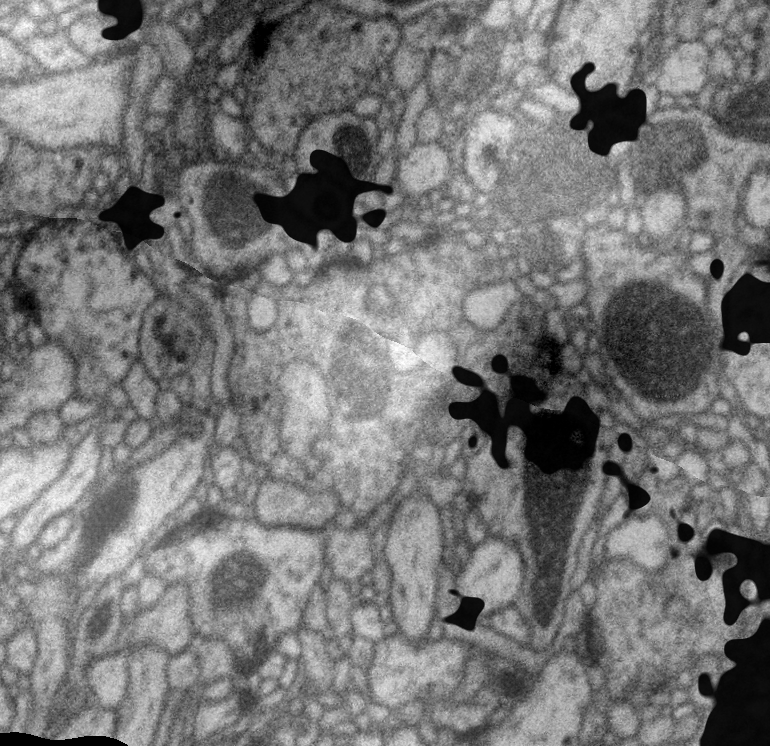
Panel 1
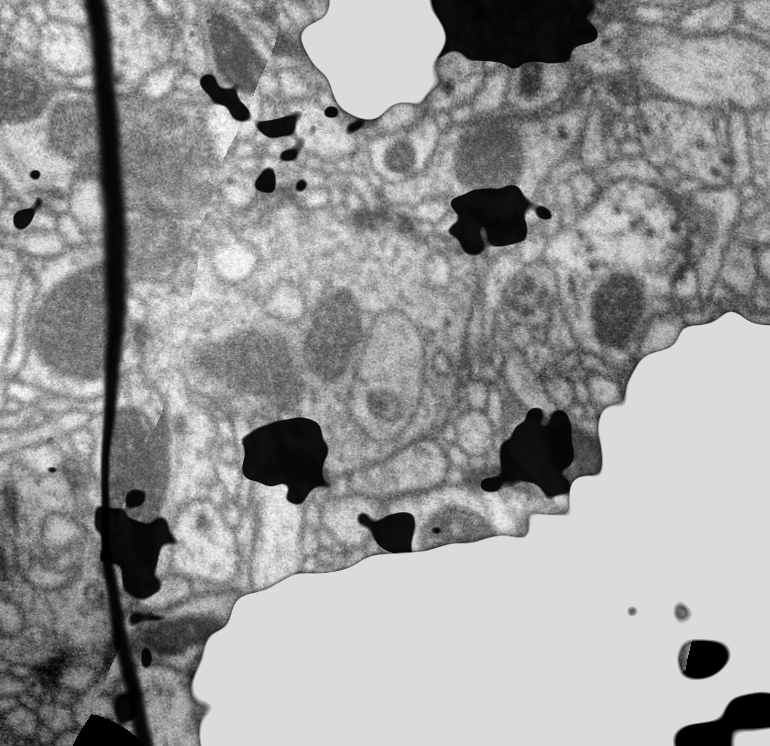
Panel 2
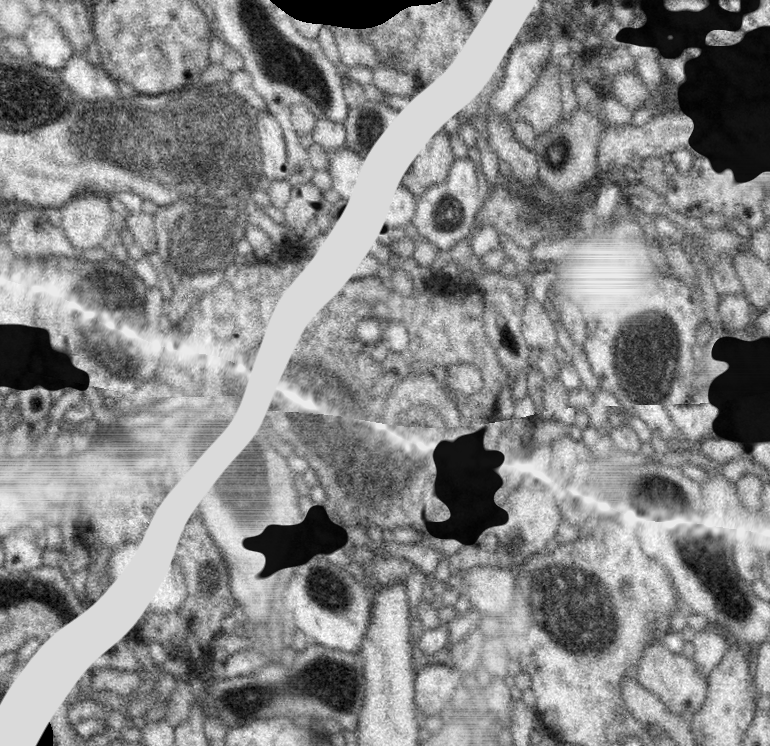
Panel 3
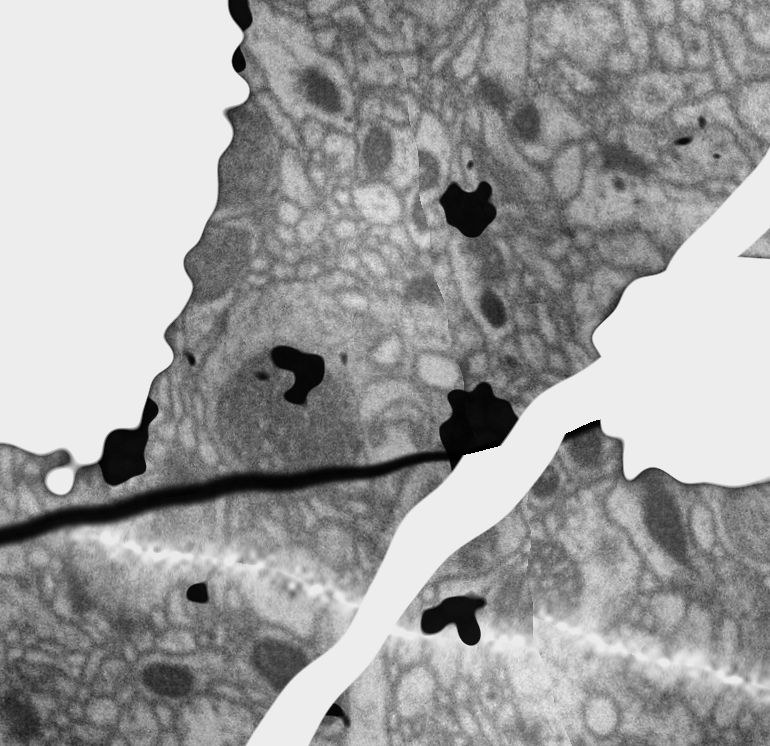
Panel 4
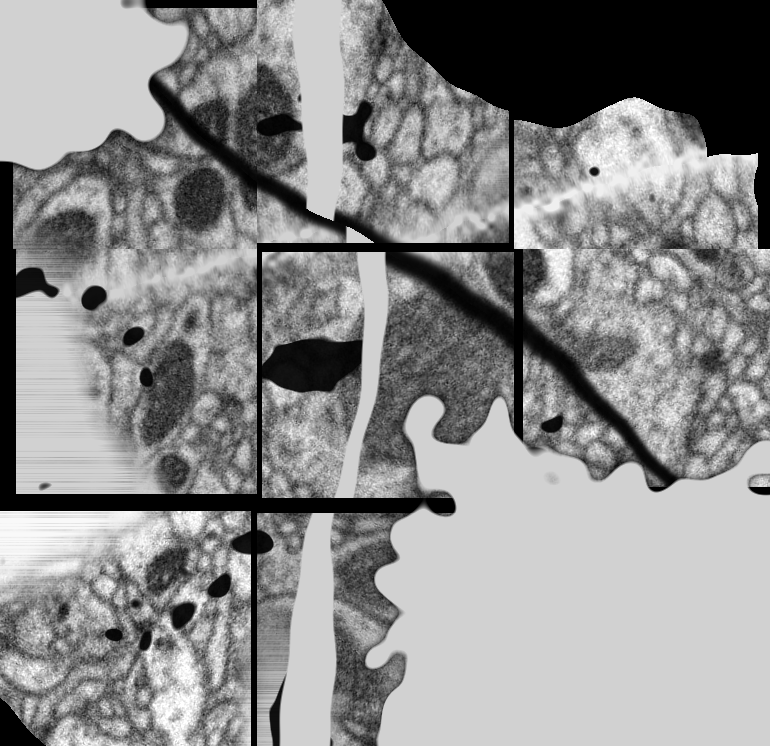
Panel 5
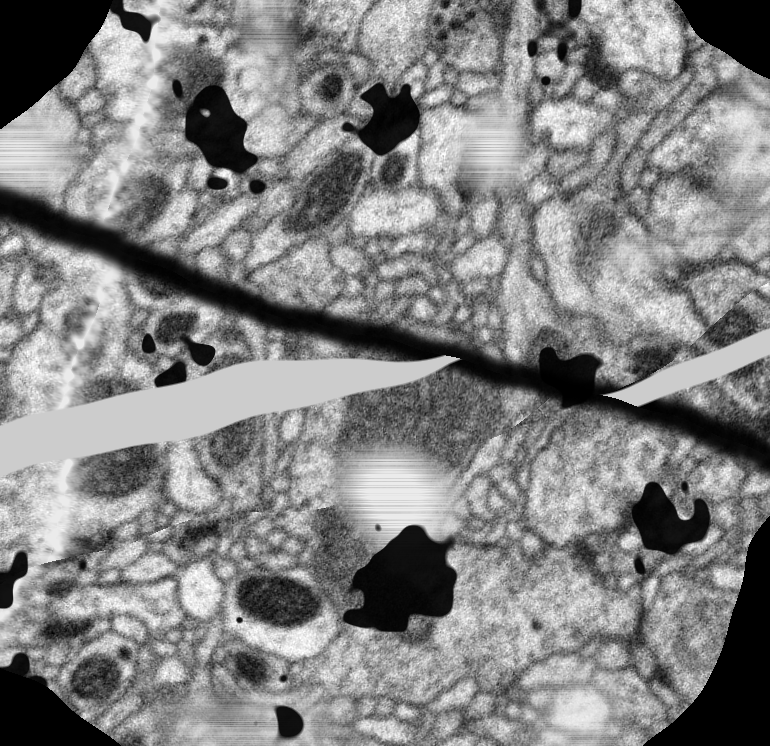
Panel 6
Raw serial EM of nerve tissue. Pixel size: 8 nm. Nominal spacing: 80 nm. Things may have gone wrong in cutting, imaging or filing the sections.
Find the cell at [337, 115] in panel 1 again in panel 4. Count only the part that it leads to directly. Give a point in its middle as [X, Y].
[398, 154]

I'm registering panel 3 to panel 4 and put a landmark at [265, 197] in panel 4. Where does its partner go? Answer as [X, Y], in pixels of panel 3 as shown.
[251, 179]

